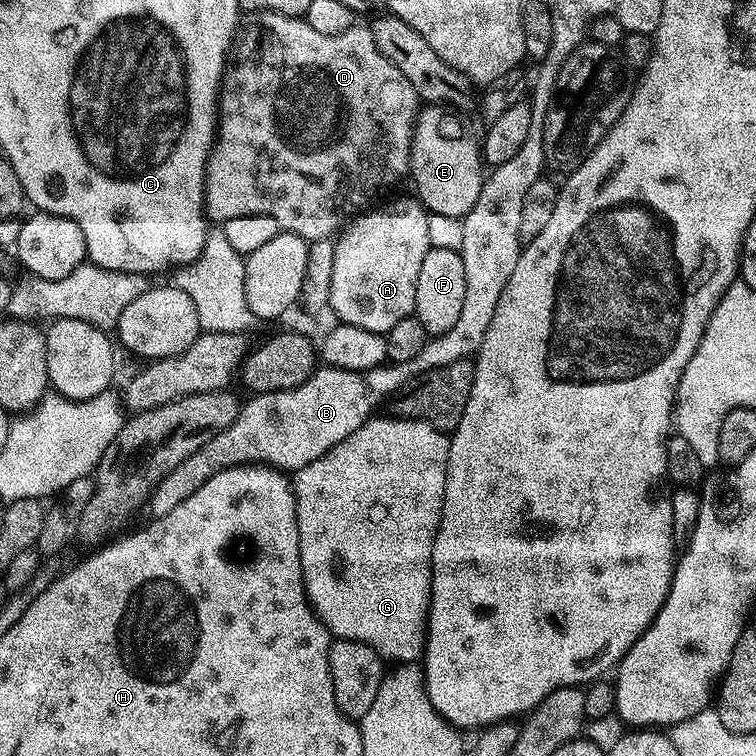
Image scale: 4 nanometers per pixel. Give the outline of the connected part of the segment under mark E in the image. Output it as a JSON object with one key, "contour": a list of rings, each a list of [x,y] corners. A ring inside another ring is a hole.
{"contour":[[[424,106],[421,107],[418,117],[416,119],[416,129],[412,132],[412,162],[410,165],[410,180],[413,180],[416,183],[416,192],[415,195],[418,197],[421,204],[424,205],[425,209],[431,214],[444,214],[446,218],[452,218],[454,220],[460,220],[465,214],[471,210],[474,206],[474,202],[478,202],[478,194],[482,190],[484,181],[486,179],[486,165],[482,159],[482,148],[478,143],[477,137],[476,140],[472,137],[472,132],[455,116],[455,111],[445,110],[440,106]]]}

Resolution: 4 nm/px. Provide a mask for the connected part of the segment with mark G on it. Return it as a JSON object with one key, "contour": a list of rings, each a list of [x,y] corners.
{"contour":[[[389,416],[366,421],[350,434],[350,438],[338,442],[338,446],[322,454],[322,458],[295,472],[296,513],[304,585],[313,608],[320,610],[324,607],[332,612],[326,616],[328,631],[338,634],[342,640],[368,644],[385,662],[410,664],[423,657],[424,637],[428,635],[432,551],[446,494],[448,454],[440,450],[429,460],[418,461],[411,472],[400,445],[404,435],[408,428],[413,428],[435,437],[436,427],[427,420],[413,420],[409,424],[403,418]]]}

